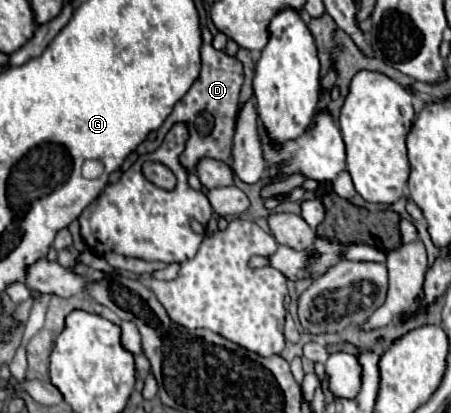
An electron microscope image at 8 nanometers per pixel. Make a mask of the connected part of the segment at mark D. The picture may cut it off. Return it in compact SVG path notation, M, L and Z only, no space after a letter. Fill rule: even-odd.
M204 44L202 50L200 50L200 56L202 56L202 70L200 70L200 76L198 80L190 86L190 90L184 94L182 100L176 102L172 114L168 116L168 120L162 124L162 128L159 128L156 132L157 137L154 141L145 140L136 149L138 155L144 155L155 151L160 144L162 144L168 130L182 122L186 124L188 128L188 140L186 140L186 148L180 156L180 164L192 172L198 164L200 158L214 158L214 160L220 160L220 162L228 162L230 160L230 150L232 150L232 136L234 136L234 124L236 124L236 114L238 114L238 94L240 94L240 86L244 82L244 72L242 72L242 64L232 58L232 56L226 56L226 52L220 52L220 50L214 50L212 44ZM198 112L210 112L214 116L214 128L210 134L206 136L200 136L194 128L194 118Z

